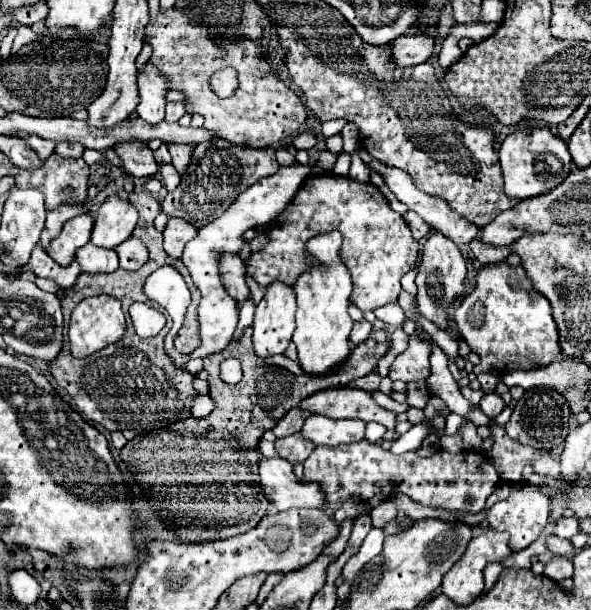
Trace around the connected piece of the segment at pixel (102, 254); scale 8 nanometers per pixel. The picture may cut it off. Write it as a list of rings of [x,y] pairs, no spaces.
[[[85,244],[75,252],[75,260],[85,274],[99,274],[99,272],[115,272],[119,268],[119,260],[115,250],[107,248],[93,248],[93,244]]]

